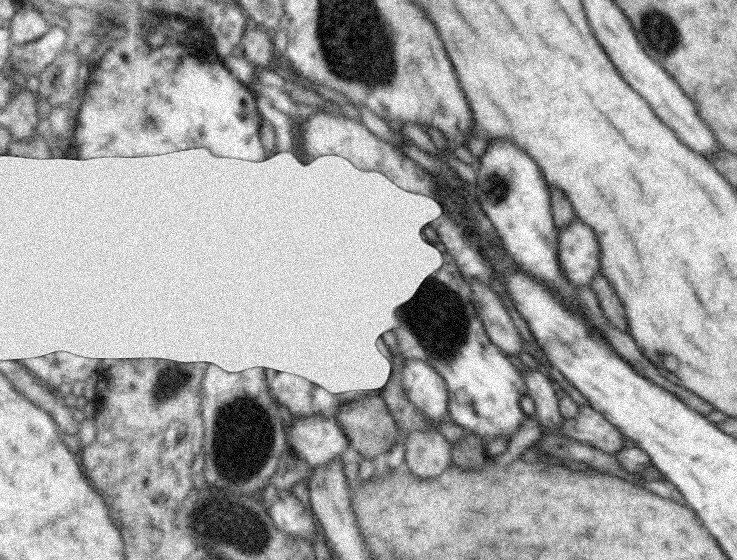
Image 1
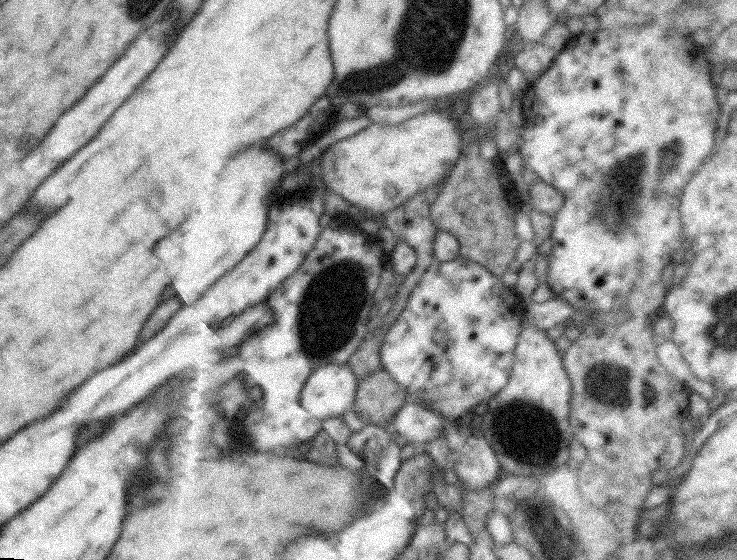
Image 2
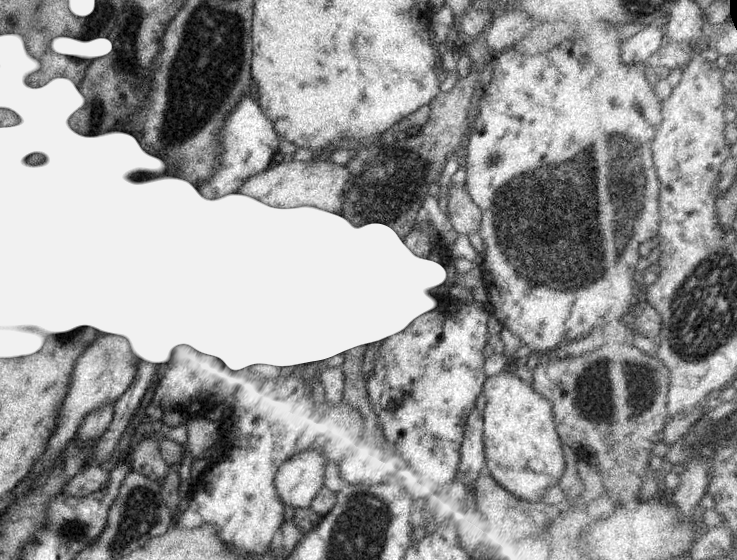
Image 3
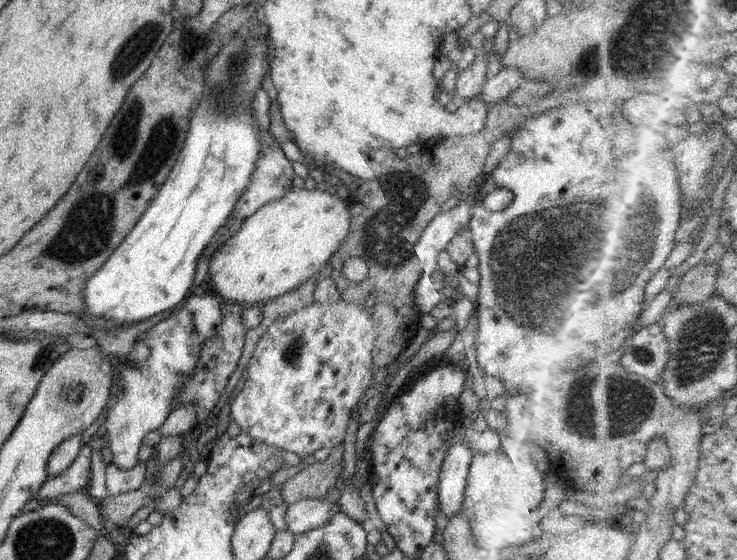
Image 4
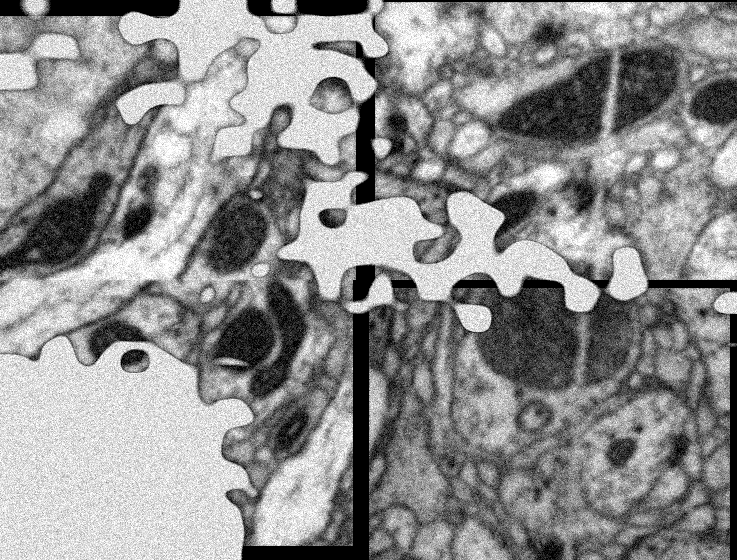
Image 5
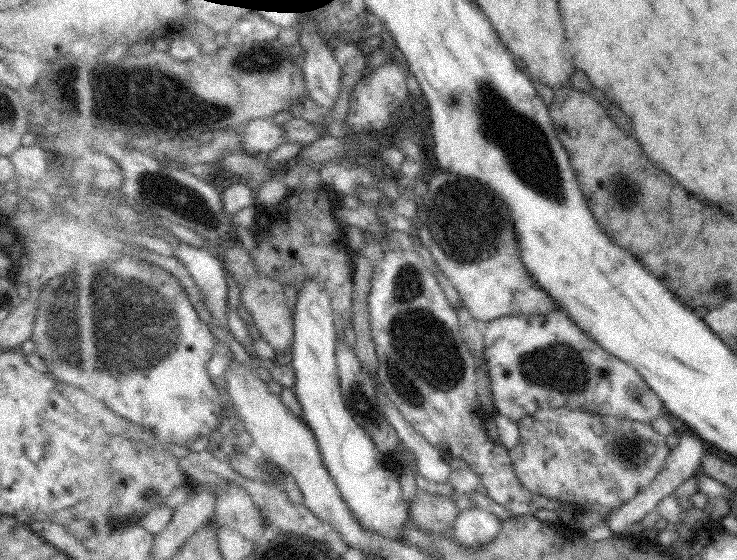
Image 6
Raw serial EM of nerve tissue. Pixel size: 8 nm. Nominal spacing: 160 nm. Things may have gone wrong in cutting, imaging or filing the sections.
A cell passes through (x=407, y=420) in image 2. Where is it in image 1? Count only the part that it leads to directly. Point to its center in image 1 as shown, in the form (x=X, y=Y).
(x=316, y=442)

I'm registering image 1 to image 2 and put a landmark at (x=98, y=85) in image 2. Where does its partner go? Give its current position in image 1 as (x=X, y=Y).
(x=689, y=100)

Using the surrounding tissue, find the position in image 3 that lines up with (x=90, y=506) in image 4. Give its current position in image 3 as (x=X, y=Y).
(x=117, y=489)

